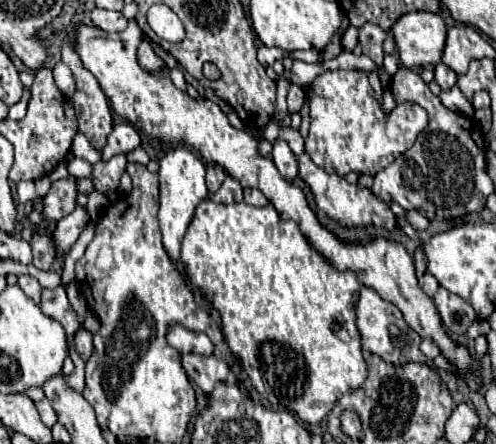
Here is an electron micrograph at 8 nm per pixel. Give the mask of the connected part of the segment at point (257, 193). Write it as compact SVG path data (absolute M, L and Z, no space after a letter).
M244 187L244 201L246 201L248 205L256 205L256 207L264 207L264 205L270 203L270 201L262 195L260 189L250 189L250 187Z

